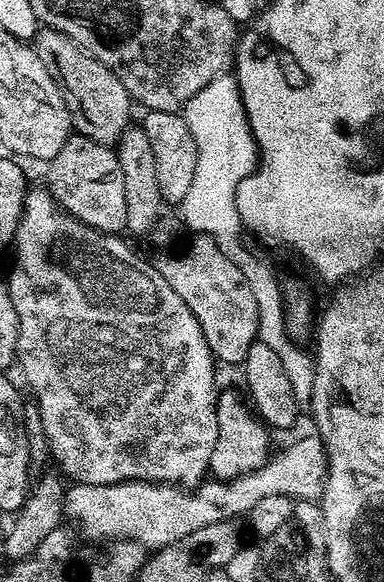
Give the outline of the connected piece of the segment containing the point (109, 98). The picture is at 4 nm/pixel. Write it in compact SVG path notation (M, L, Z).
M51 27L36 30L33 46L37 57L41 57L41 65L49 69L59 85L59 92L63 94L63 100L69 109L72 128L80 135L114 148L123 136L124 129L132 122L133 100L125 85L121 85L118 77L104 63L93 58L77 41Z

